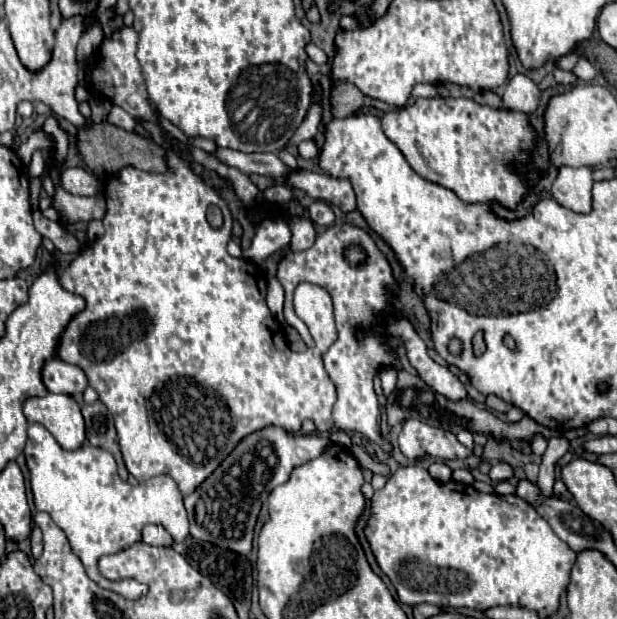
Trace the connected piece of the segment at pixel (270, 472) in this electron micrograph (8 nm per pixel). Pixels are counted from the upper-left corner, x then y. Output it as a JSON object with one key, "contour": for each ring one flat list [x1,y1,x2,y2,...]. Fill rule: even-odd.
{"contour":[[265,426,257,432,247,434,233,448,233,452,219,464,219,468,207,480,203,480,203,484,199,484,195,492,185,496,185,510,189,514,191,536,195,540,211,542,219,548,237,552,239,556,247,556,251,552,251,544,253,544,253,528,257,522,257,514,261,510,261,504,267,500,269,492,275,486,283,484,289,478,289,472,297,464,305,464,305,460,313,460,313,456,319,456,325,450,325,444,331,444,331,440,325,436,317,436,317,434,297,434,295,436,281,426]]}

